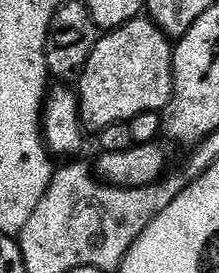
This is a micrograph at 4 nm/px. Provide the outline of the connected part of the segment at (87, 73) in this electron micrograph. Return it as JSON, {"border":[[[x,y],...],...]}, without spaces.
{"border":[[[149,18],[129,20],[123,28],[99,35],[92,58],[76,80],[83,125],[101,130],[132,121],[136,114],[162,112],[174,93],[174,49],[171,37]]]}

